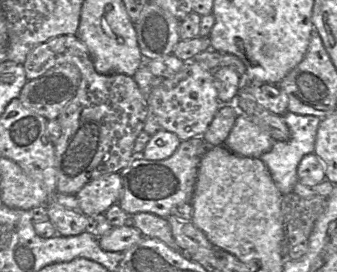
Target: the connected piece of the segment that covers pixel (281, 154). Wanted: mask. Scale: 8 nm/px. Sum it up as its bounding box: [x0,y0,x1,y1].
[259,110,321,195]

